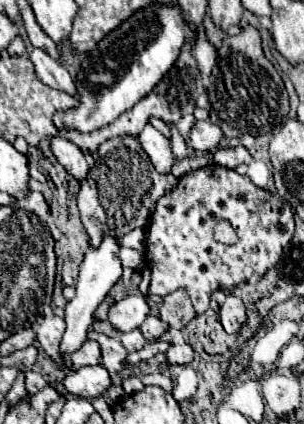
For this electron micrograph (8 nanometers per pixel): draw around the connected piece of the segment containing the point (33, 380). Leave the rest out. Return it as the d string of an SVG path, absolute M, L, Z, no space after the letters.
M25 370L25 390L27 390L29 394L39 392L45 384L47 384L47 382L41 378L41 374L37 374L37 372L33 372L33 370Z

